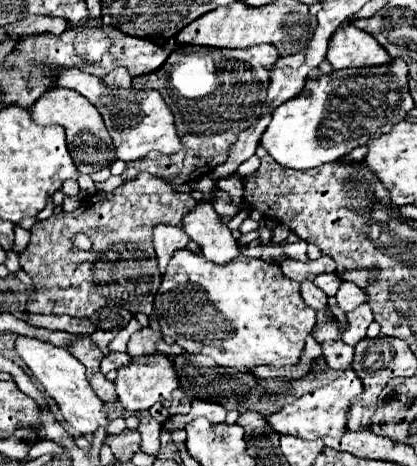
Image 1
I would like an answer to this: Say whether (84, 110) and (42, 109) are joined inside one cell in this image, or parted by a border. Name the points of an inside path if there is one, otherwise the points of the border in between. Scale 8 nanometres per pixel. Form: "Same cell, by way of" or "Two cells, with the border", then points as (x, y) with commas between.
Same cell, by way of (63, 109)

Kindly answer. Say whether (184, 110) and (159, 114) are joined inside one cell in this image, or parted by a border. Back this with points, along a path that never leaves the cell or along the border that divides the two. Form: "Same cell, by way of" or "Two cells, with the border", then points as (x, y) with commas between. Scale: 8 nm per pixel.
Two cells, with the border (132, 87), (139, 90), (158, 90), (161, 96), (164, 96), (165, 102), (173, 111), (177, 132), (183, 143), (183, 148), (180, 151)

